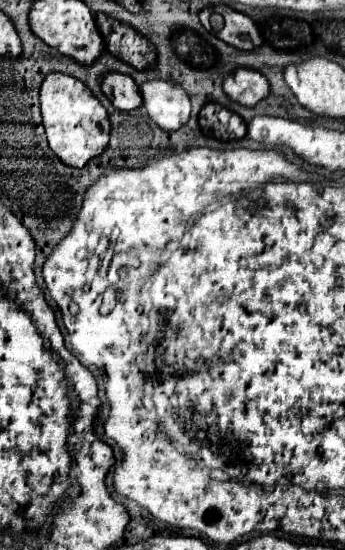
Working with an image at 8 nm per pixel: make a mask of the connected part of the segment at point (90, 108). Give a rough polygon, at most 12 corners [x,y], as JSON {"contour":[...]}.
{"contour":[[74,76],[40,88],[52,152],[72,168],[110,140],[100,100]]}

